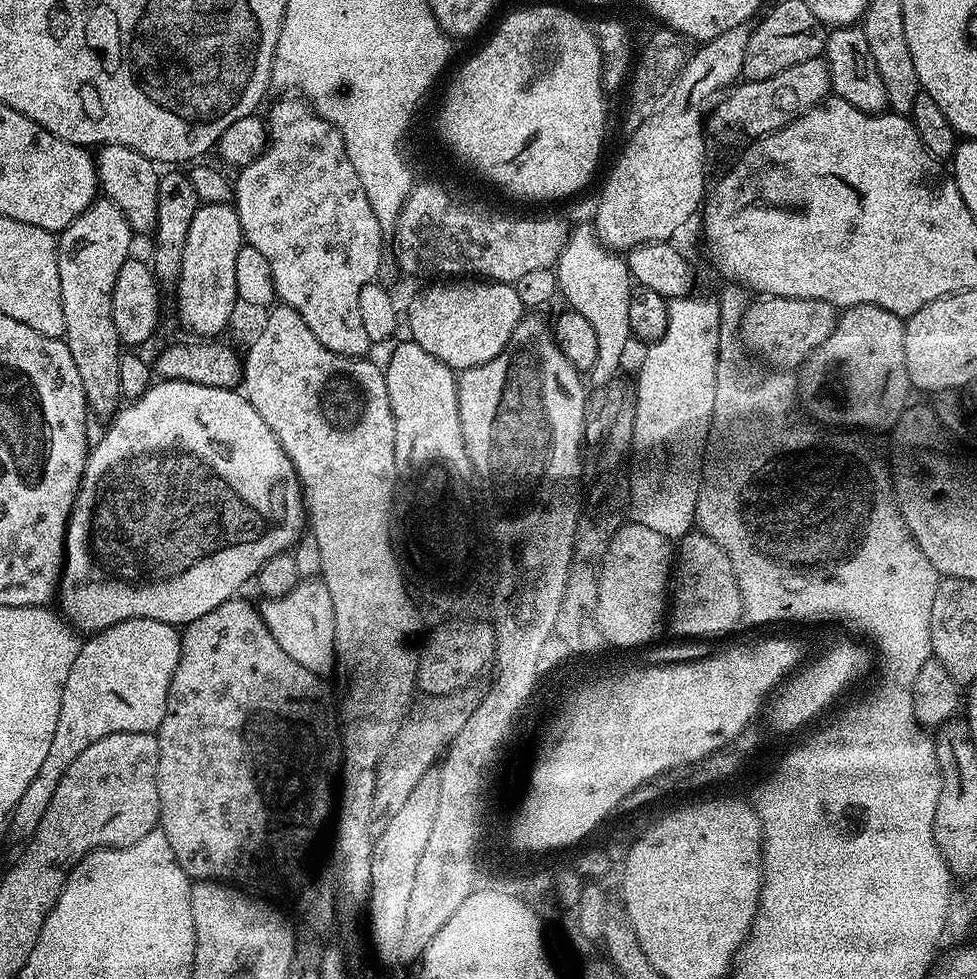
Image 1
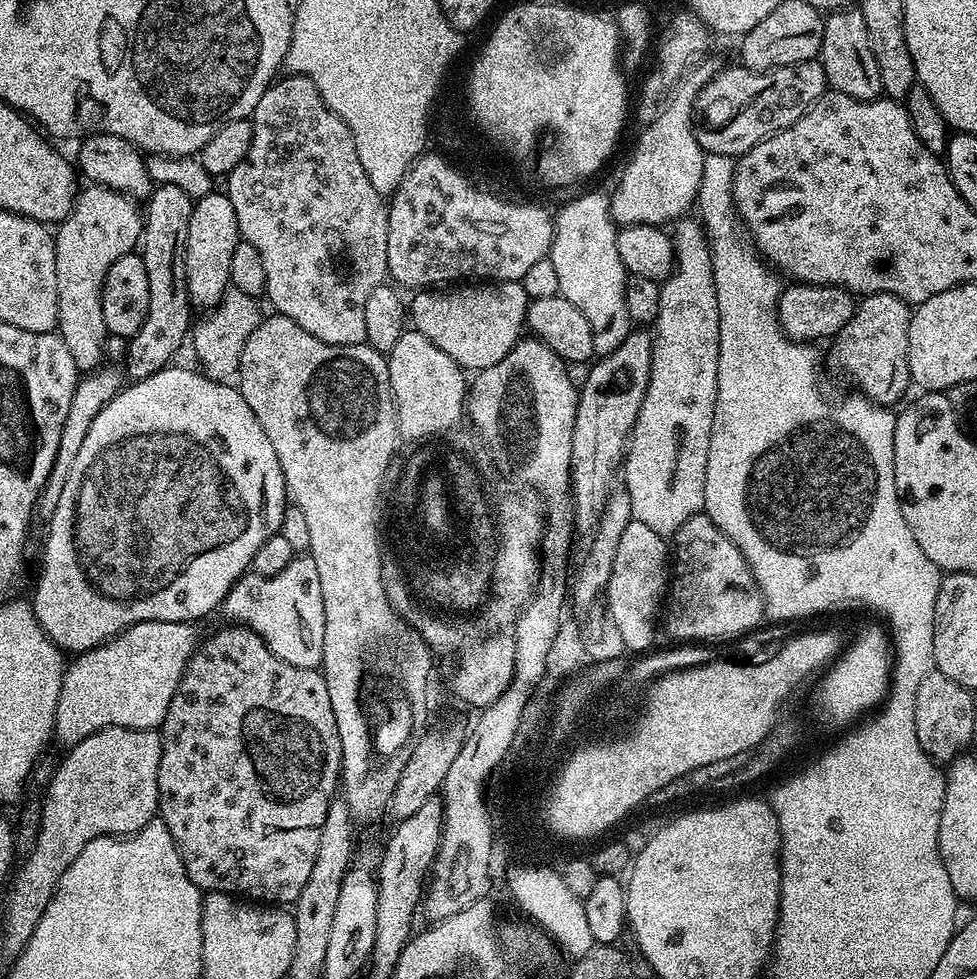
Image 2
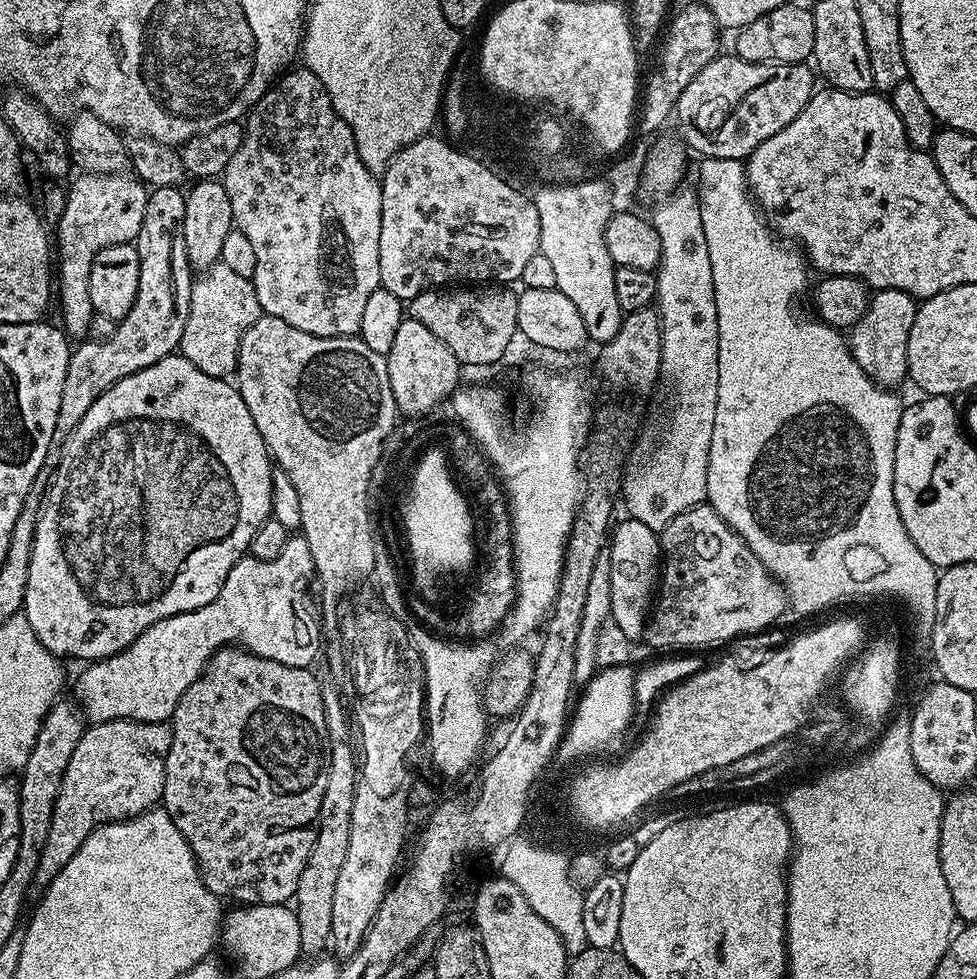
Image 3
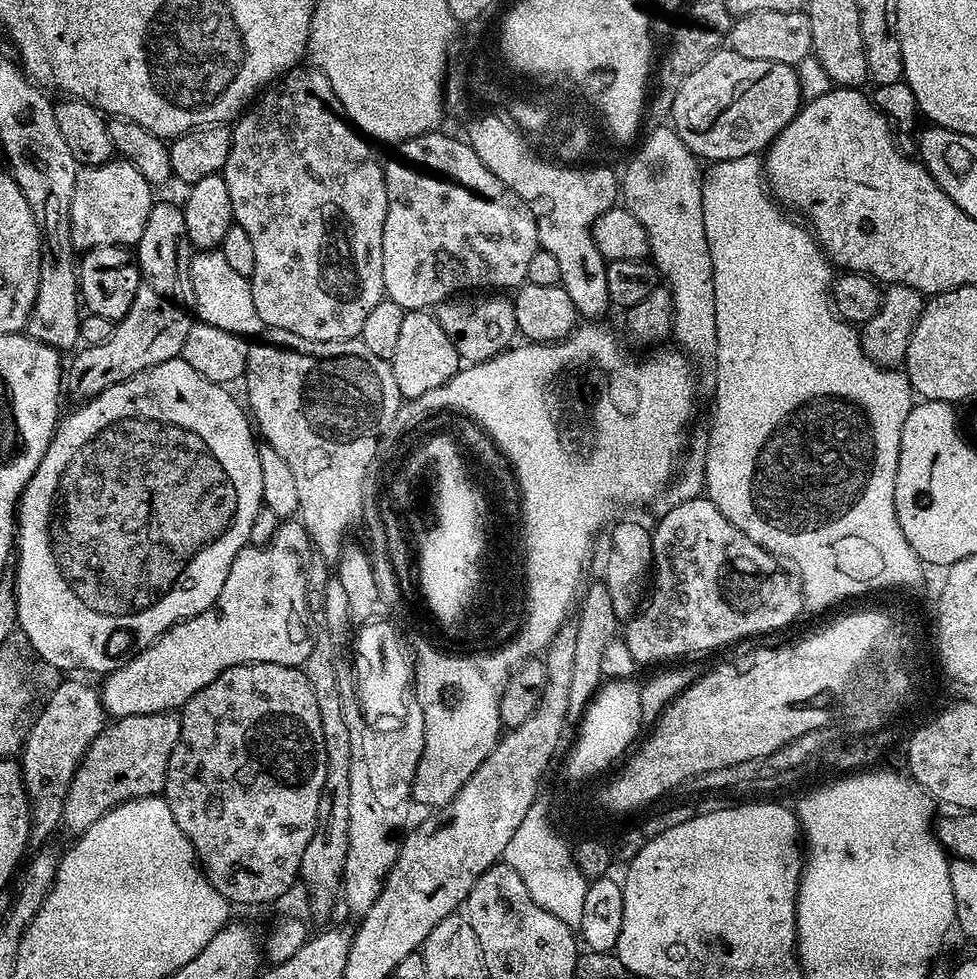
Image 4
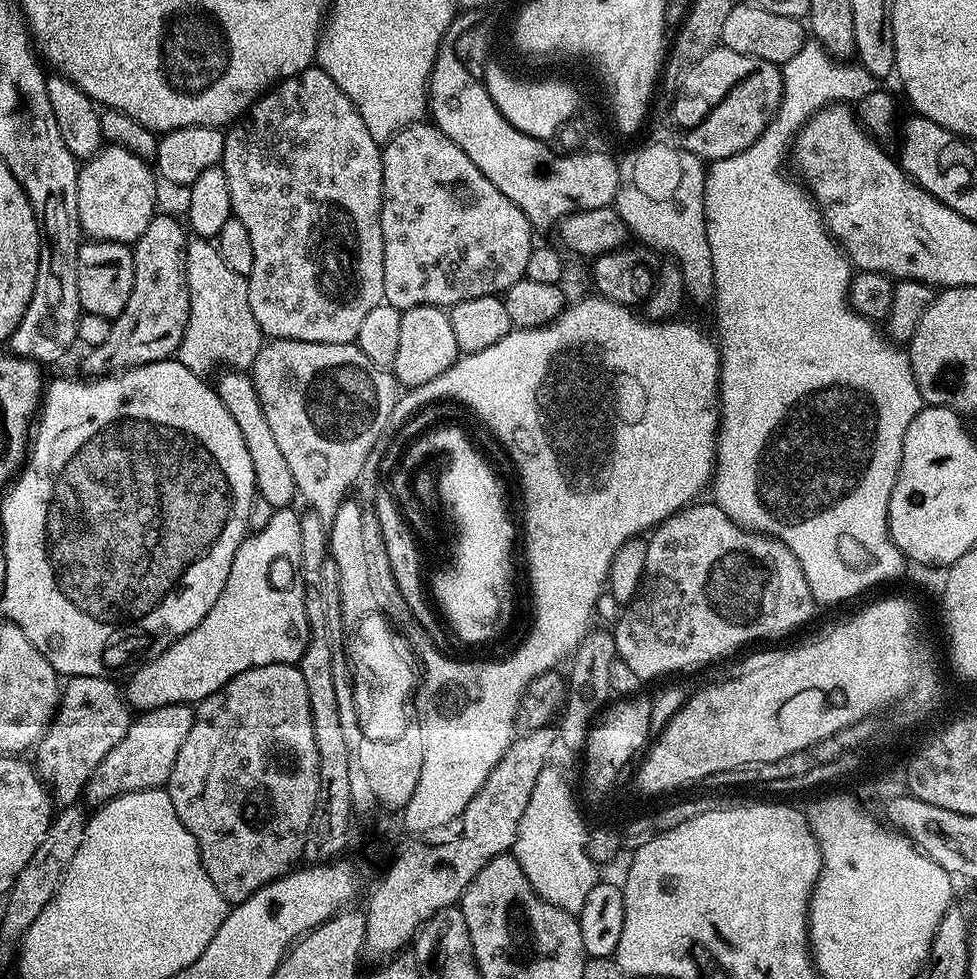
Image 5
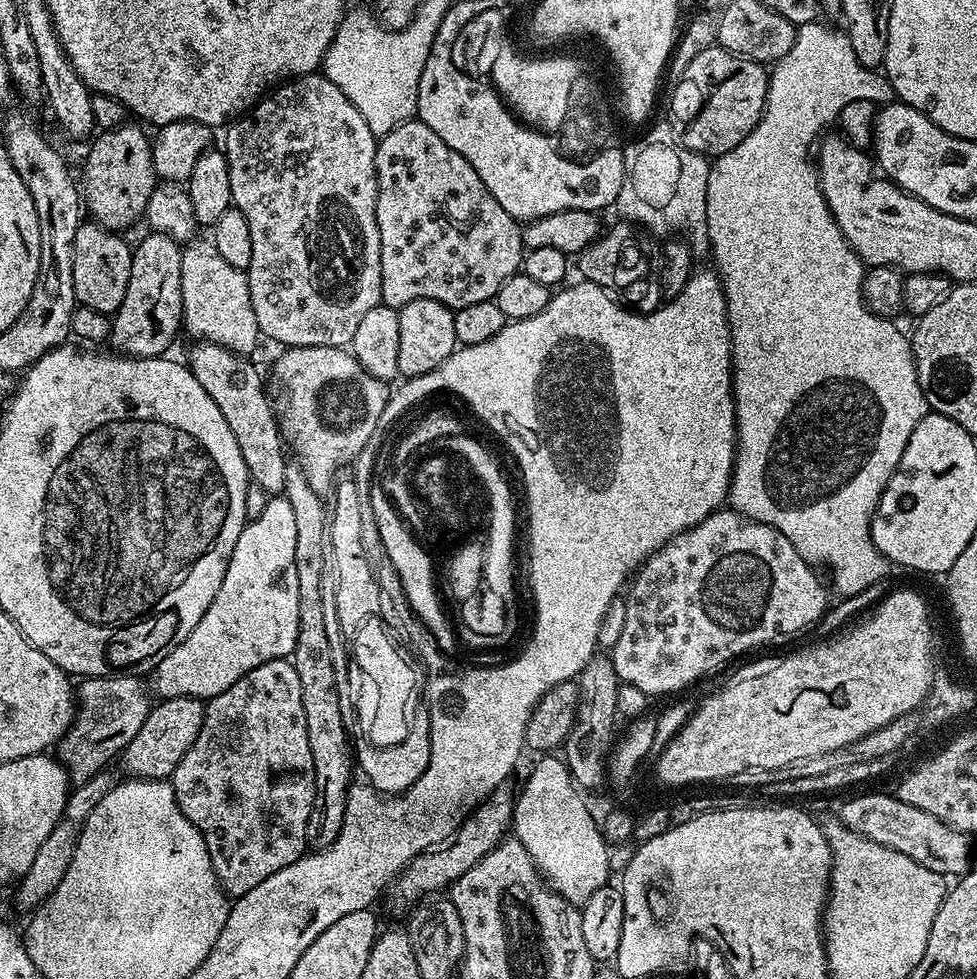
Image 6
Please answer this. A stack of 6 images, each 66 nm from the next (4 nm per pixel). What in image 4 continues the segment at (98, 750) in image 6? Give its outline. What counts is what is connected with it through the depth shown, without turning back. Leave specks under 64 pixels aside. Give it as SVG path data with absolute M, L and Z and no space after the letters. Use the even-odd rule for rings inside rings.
M64 680L48 696L44 709L36 716L32 729L27 729L22 740L22 751L18 756L20 772L24 775L24 789L32 807L32 829L30 830L29 845L33 849L40 848L53 839L52 831L64 823L64 807L66 794L70 794L70 782L74 782L74 774L86 754L86 750L98 738L98 734L106 727L104 703L100 700L99 691L91 688L84 680Z

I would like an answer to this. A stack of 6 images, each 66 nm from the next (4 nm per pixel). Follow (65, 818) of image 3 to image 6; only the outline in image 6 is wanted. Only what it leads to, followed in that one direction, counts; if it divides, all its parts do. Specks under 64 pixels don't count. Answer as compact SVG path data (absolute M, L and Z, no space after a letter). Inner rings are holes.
M195 696L160 700L149 712L146 722L142 722L142 730L134 734L134 742L124 748L122 761L127 775L138 780L168 780L178 762L182 762L186 750L194 746L198 730L202 730L204 706L205 701Z

